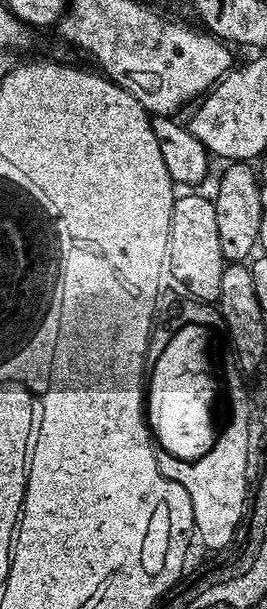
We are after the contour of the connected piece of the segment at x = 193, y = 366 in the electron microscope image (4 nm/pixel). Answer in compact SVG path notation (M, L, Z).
M191 320L185 321L173 332L173 338L166 344L162 356L151 363L150 377L146 382L146 421L149 427L184 426L184 435L178 441L178 449L185 460L206 456L216 441L218 426L212 423L212 405L216 402L216 382L208 371L208 336L210 330L206 326L199 326Z

